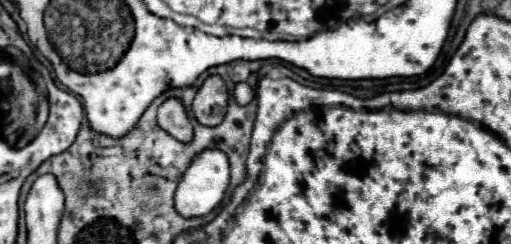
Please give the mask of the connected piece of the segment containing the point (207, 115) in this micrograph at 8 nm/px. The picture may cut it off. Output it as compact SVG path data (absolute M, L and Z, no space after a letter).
M209 75L193 99L193 113L201 125L215 127L227 111L227 85L223 77Z

